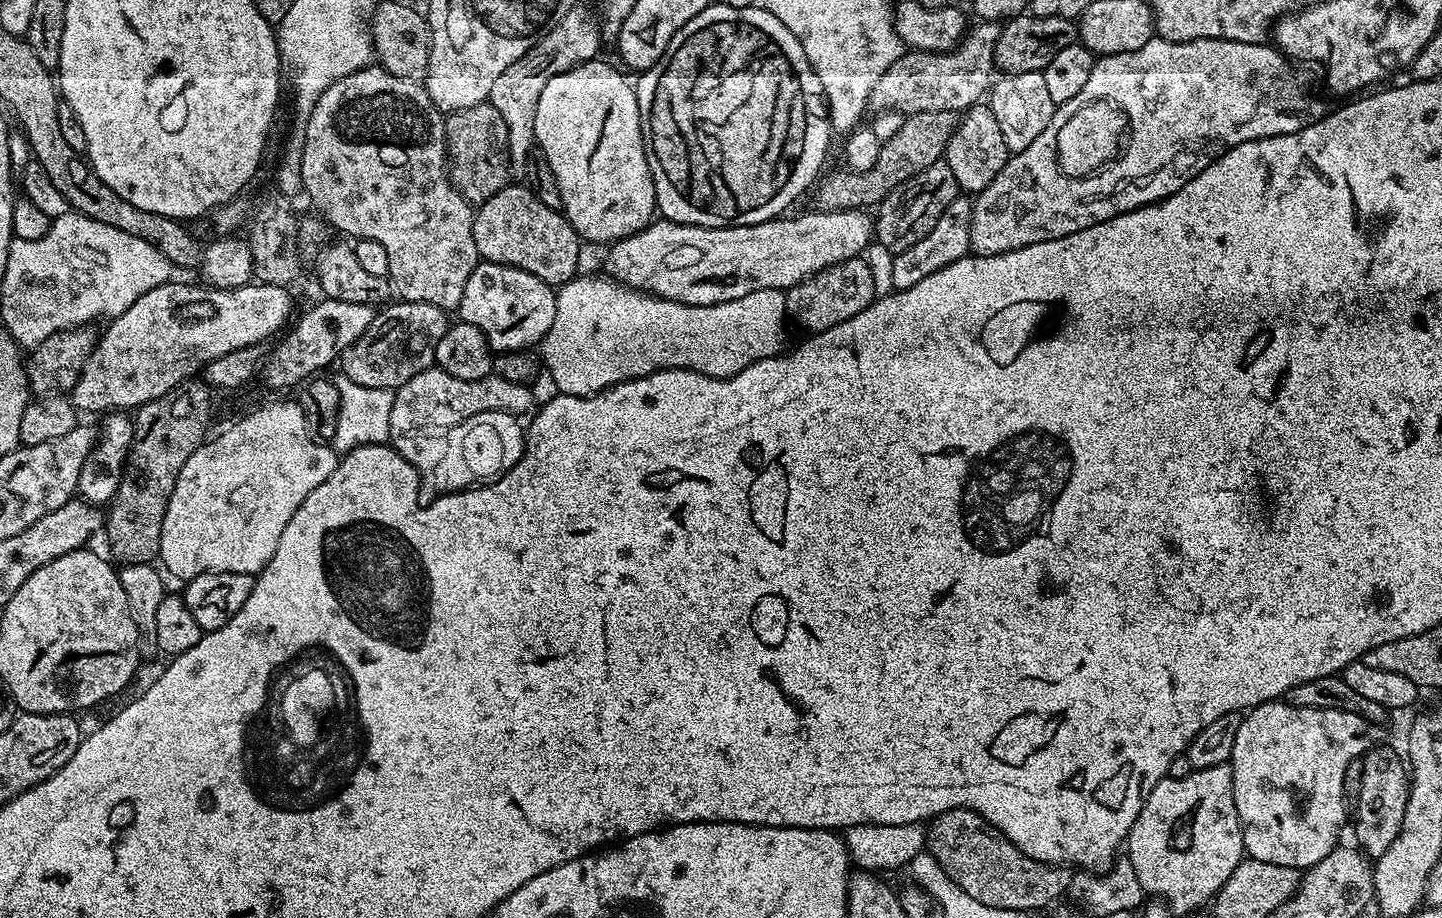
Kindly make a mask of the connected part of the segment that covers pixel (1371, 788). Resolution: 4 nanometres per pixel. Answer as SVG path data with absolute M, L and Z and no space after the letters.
M1373 746L1368 752L1365 752L1360 760L1360 773L1362 774L1362 786L1360 787L1360 796L1354 802L1356 808L1356 840L1361 852L1369 858L1379 858L1390 850L1390 842L1398 838L1398 830L1402 830L1402 814L1406 810L1408 801L1408 785L1410 783L1410 772L1406 767L1405 761L1392 748L1385 746Z

